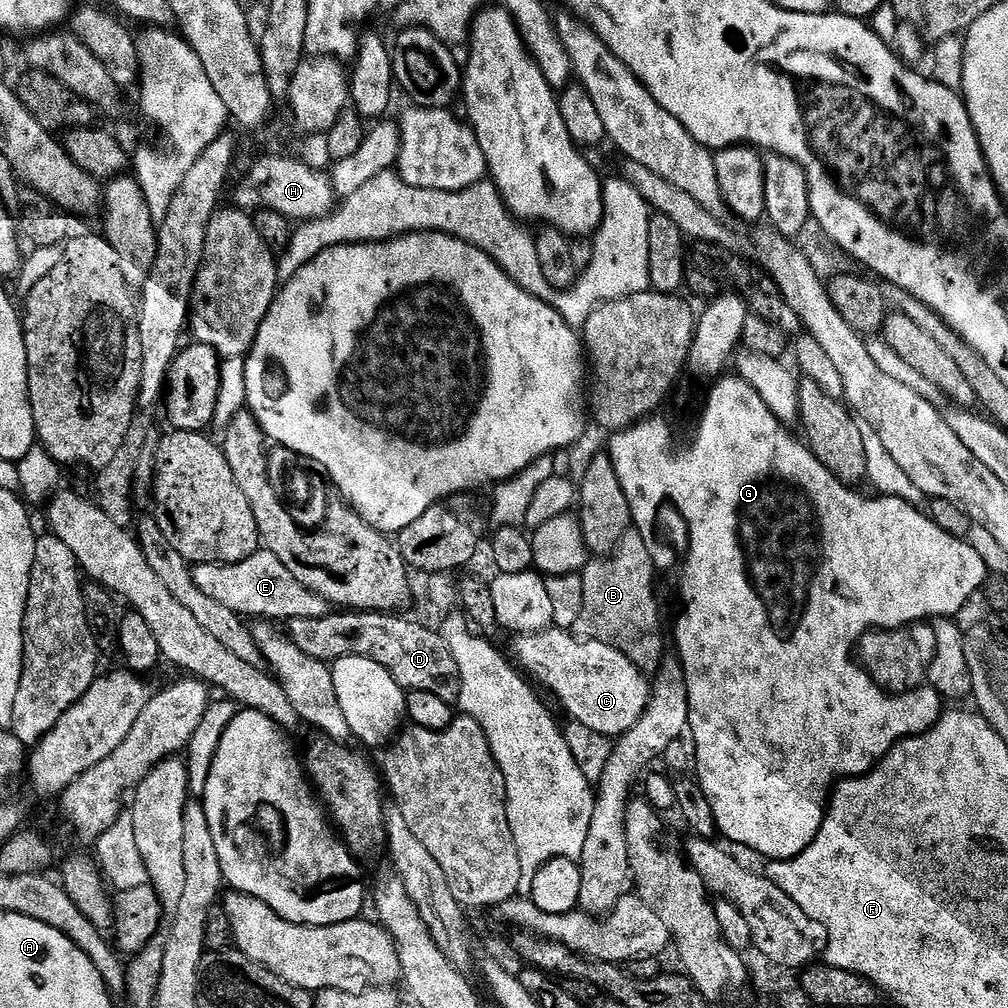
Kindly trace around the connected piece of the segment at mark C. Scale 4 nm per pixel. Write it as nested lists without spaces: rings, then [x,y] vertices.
[[[555,626],[547,628],[545,632],[520,634],[513,640],[516,641],[512,644],[511,659],[515,667],[525,677],[552,692],[553,698],[568,711],[569,721],[581,724],[598,735],[619,738],[625,736],[642,718],[648,705],[649,677],[637,670],[634,662],[630,662],[630,658],[626,658],[626,654],[622,654],[614,646],[597,640],[585,640],[571,631]]]

